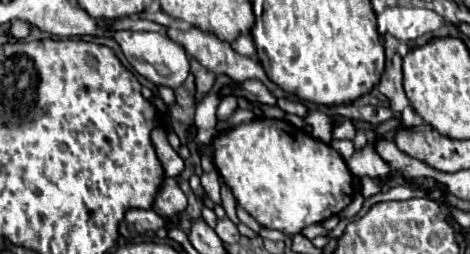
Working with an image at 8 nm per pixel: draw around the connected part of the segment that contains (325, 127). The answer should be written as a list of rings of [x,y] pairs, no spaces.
[[[311,112],[309,116],[301,118],[297,115],[286,114],[285,119],[297,128],[303,128],[307,124],[311,124],[313,138],[319,138],[321,142],[331,142],[331,130],[333,130],[333,120],[327,114],[321,112]]]

